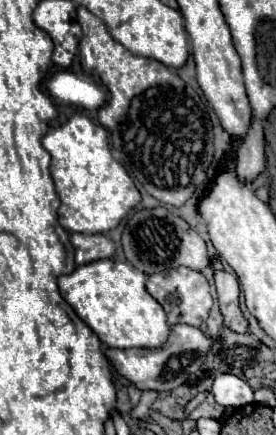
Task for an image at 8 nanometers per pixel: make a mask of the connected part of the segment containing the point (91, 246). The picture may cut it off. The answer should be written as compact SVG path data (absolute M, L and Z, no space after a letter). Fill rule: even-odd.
M70 233L70 241L76 249L76 265L84 265L86 261L96 261L102 257L110 257L114 253L114 243L110 237L96 233L96 235L82 235Z

